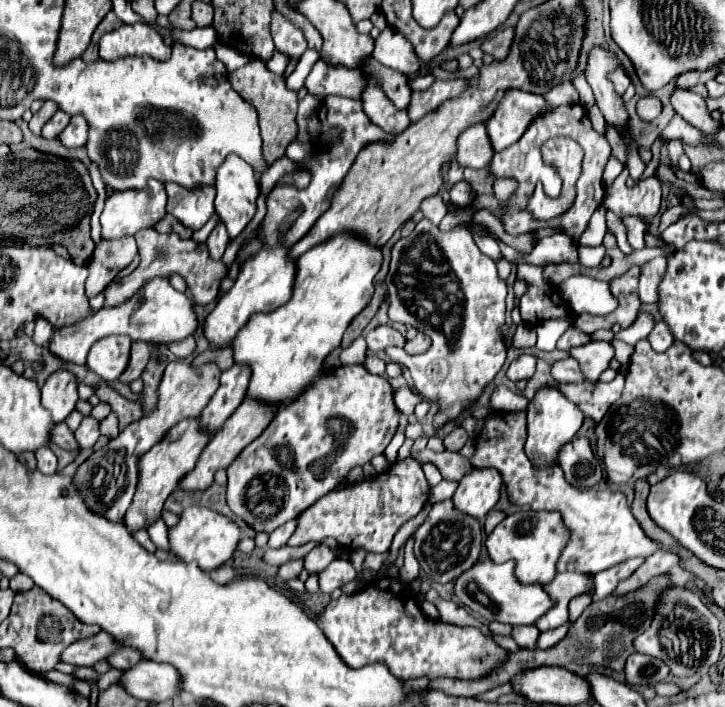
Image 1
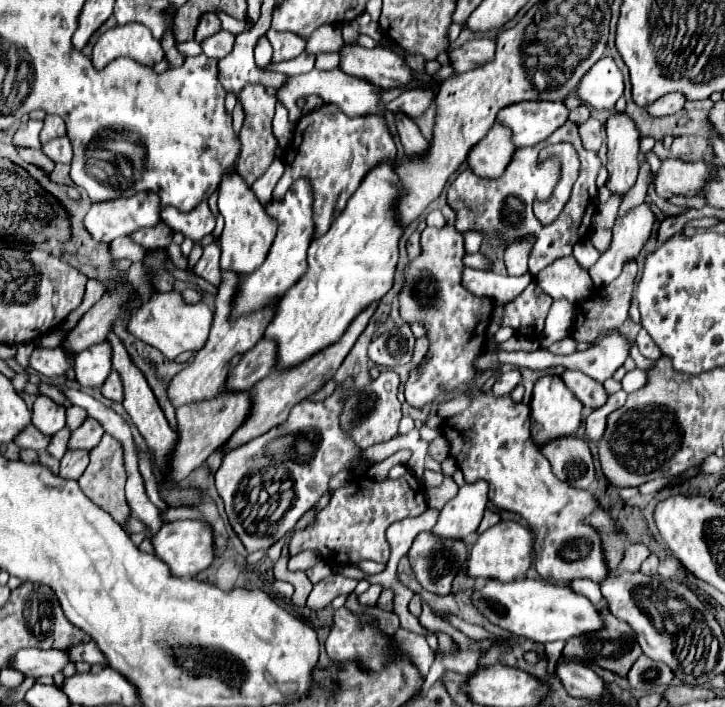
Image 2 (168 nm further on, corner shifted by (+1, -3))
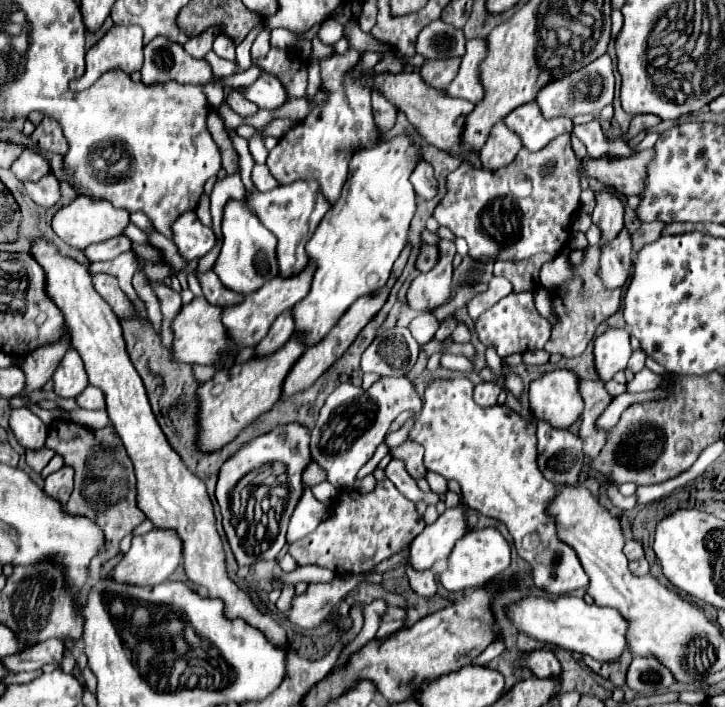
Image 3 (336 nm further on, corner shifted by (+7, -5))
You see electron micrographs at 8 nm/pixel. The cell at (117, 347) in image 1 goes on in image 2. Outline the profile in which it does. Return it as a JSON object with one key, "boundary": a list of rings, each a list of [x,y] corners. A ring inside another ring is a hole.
{"boundary":[[[107,343],[91,345],[75,355],[75,381],[81,387],[99,387],[111,373],[111,349]]]}

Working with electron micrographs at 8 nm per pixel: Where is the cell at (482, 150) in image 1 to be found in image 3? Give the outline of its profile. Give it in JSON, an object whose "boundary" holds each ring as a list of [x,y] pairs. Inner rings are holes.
{"boundary":[[[501,121],[493,127],[493,131],[489,133],[489,139],[479,151],[481,165],[487,171],[497,171],[501,167],[507,167],[515,159],[515,155],[521,151],[521,147],[523,145],[521,145],[519,135],[509,131],[505,123]]]}

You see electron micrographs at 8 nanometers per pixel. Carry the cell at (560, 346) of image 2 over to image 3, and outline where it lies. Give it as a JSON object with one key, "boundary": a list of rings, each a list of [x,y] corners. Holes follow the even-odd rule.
{"boundary":[[[539,349],[539,351],[527,351],[523,353],[523,361],[527,365],[545,365],[549,361],[549,353],[545,349]]]}

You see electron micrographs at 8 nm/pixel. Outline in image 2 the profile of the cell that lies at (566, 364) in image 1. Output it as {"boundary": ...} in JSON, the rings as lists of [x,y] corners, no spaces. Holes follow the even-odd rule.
{"boundary":[[[563,371],[563,381],[569,387],[569,391],[587,407],[587,409],[599,409],[603,403],[607,403],[607,393],[601,383],[587,377],[581,371]]]}

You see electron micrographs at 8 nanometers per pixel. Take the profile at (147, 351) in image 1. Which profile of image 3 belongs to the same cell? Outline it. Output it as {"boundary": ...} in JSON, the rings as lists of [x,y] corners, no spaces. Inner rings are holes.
{"boundary":[[[89,385],[79,397],[77,397],[79,407],[83,409],[105,409],[105,395],[99,387]]]}

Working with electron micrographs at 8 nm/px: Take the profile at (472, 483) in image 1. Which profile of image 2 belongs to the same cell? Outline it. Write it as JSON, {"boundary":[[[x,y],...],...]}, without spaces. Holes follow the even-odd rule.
{"boundary":[[[487,483],[463,485],[459,493],[441,509],[431,533],[443,539],[461,539],[469,543],[483,519],[487,507]]]}

